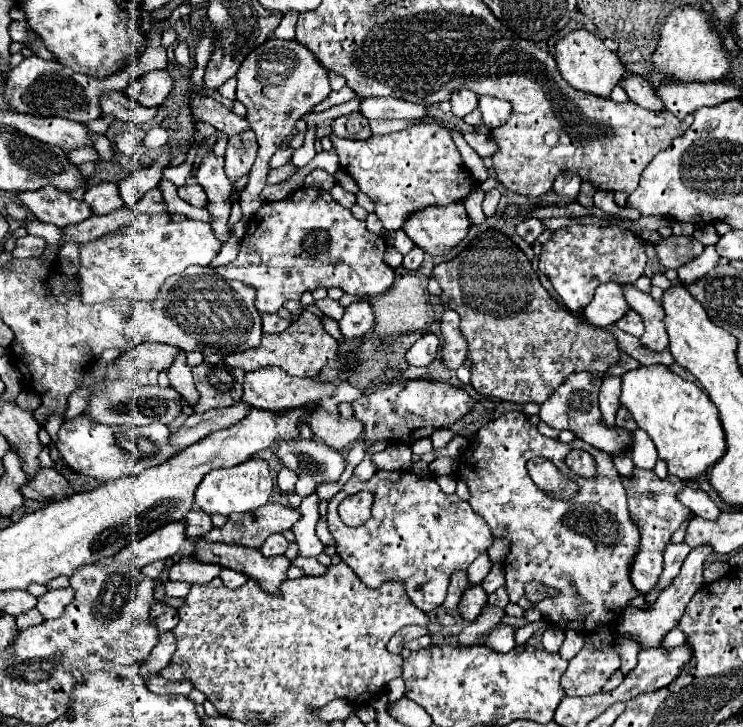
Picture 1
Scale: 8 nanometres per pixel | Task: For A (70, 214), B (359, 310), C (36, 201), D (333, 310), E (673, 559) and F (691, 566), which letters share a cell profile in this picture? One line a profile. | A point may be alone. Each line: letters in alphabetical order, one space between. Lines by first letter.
A C
B
D
E
F

